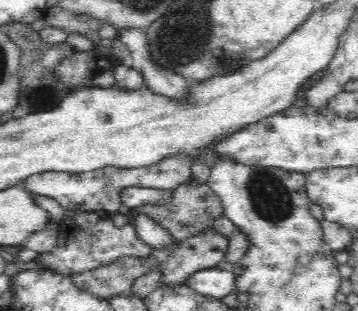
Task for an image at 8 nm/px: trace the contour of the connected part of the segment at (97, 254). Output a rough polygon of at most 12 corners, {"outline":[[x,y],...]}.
{"outline":[[64,209],[45,269],[63,277],[152,249],[134,225]]}

